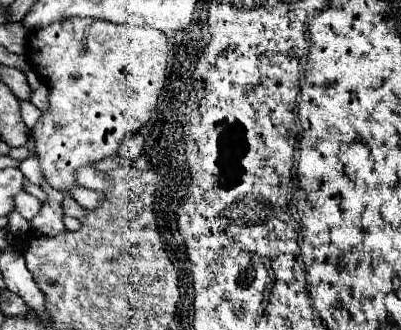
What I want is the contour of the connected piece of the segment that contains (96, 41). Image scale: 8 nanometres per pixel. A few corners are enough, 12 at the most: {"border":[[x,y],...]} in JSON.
{"border":[[67,19],[27,59],[47,183],[119,155],[167,81],[167,37]]}

